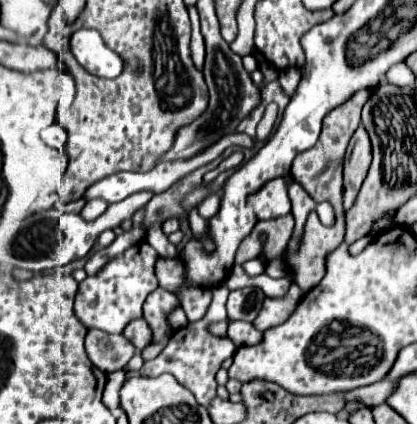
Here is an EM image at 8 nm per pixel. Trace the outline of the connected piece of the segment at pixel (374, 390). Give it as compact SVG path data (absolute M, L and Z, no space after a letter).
M382 379L378 383L372 383L372 385L366 385L362 389L354 389L346 395L346 401L350 399L360 399L360 401L366 401L368 405L380 405L384 403L396 389L398 385L390 379Z

